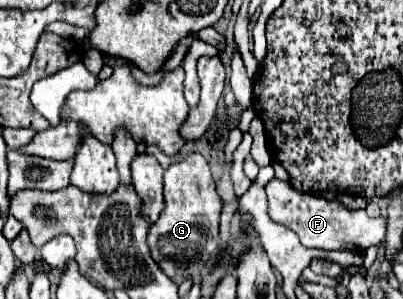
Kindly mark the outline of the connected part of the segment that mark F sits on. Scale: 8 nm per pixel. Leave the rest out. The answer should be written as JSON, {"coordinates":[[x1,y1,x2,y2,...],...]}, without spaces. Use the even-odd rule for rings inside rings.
{"coordinates":[[272,179,266,185,266,195,268,195,270,219,296,231,296,235,300,237,300,241,306,247,318,247,318,249,326,249,326,251,334,251,334,249,364,251,370,245,378,245,386,235,384,219,372,219,366,215,364,209,352,211,352,209,340,205,336,199,328,201,322,197,302,193,296,187,292,187,290,183,284,183,280,179]]}

